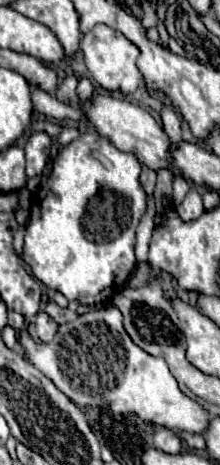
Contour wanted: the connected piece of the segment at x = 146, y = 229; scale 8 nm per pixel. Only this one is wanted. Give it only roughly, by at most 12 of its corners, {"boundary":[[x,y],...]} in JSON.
{"boundary":[[148,193],[146,213],[136,229],[136,263],[146,265],[156,205]]}

